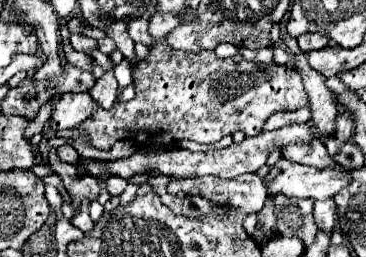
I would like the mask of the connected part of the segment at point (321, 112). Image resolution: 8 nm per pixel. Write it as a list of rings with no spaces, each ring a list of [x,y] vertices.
[[[301,54],[295,60],[295,68],[299,70],[299,74],[303,76],[303,84],[307,88],[309,94],[309,110],[311,110],[311,122],[313,126],[325,134],[325,136],[333,136],[335,132],[335,116],[337,116],[337,106],[335,106],[335,96],[325,88],[323,80],[325,76],[315,72],[309,64],[307,64],[307,54]]]

